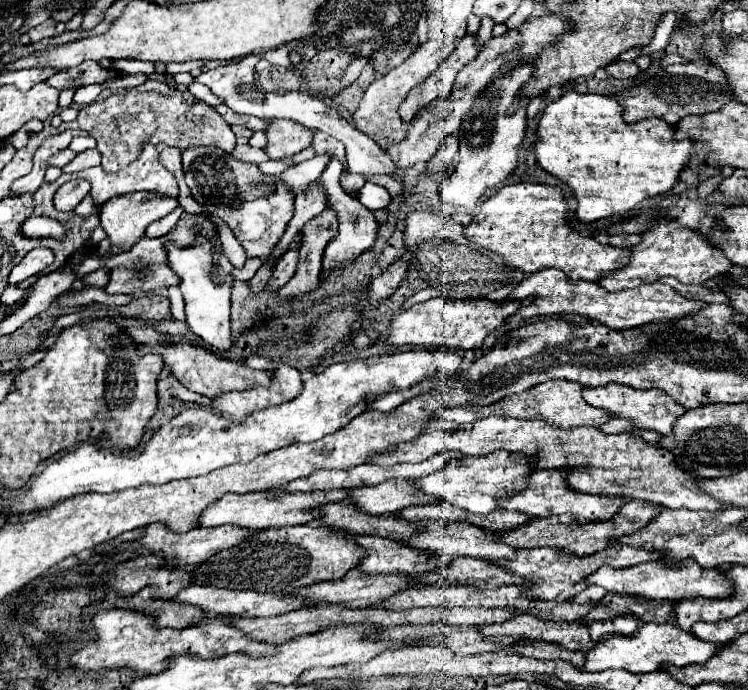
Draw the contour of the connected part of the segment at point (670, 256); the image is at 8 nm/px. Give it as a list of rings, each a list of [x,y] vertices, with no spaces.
[[[668,220],[668,222],[660,222],[660,224],[652,226],[650,230],[646,230],[642,234],[642,242],[636,244],[632,250],[630,264],[624,266],[622,270],[616,270],[616,272],[608,274],[606,278],[602,278],[600,286],[604,286],[606,290],[618,292],[618,290],[640,286],[640,284],[632,284],[632,280],[650,284],[662,276],[672,276],[672,278],[680,280],[682,284],[700,284],[700,282],[726,274],[730,266],[732,266],[732,262],[724,256],[724,252],[720,252],[720,248],[716,248],[708,240],[708,236],[704,232],[688,228],[676,220]]]

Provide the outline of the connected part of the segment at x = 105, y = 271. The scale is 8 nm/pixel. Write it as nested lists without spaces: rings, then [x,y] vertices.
[[[98,268],[96,272],[88,274],[86,278],[82,278],[82,284],[88,284],[88,286],[98,286],[98,288],[104,288],[110,280],[110,268]]]

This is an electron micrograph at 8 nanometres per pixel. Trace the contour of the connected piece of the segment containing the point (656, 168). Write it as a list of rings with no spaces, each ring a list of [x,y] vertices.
[[[566,92],[560,100],[550,102],[538,122],[536,132],[536,158],[540,166],[550,172],[552,176],[558,176],[562,182],[566,182],[578,202],[576,218],[580,222],[596,222],[614,214],[628,212],[636,208],[642,200],[654,198],[658,194],[668,192],[680,172],[686,168],[688,160],[694,156],[696,142],[690,138],[676,140],[674,128],[666,122],[660,122],[658,118],[640,120],[636,124],[624,122],[624,106],[616,102],[612,96],[600,96],[600,94],[578,94],[578,92]]]

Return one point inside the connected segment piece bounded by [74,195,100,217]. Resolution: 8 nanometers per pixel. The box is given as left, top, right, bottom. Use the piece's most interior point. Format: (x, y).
(86, 207)

